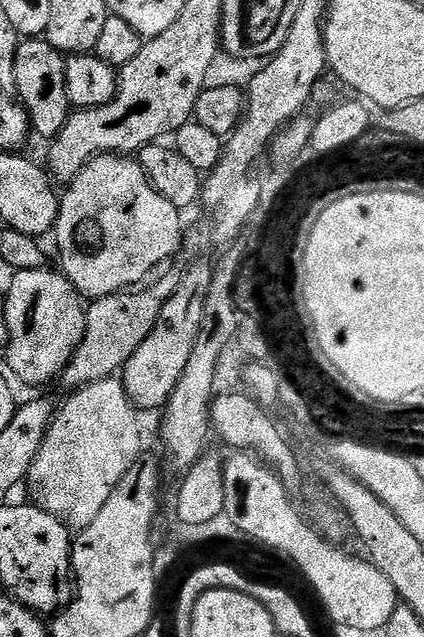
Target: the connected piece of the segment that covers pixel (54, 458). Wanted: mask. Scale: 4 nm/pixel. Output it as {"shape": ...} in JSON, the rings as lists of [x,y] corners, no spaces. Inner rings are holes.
{"shape":[[[122,380],[98,381],[74,390],[68,397],[71,398],[61,405],[52,419],[45,443],[41,443],[41,451],[37,451],[29,481],[35,484],[36,491],[43,496],[42,508],[59,518],[64,525],[78,531],[97,519],[101,507],[105,507],[109,495],[113,495],[113,487],[117,487],[132,465],[140,460],[139,448],[143,445],[143,437],[139,434],[140,414],[132,405]]]}

